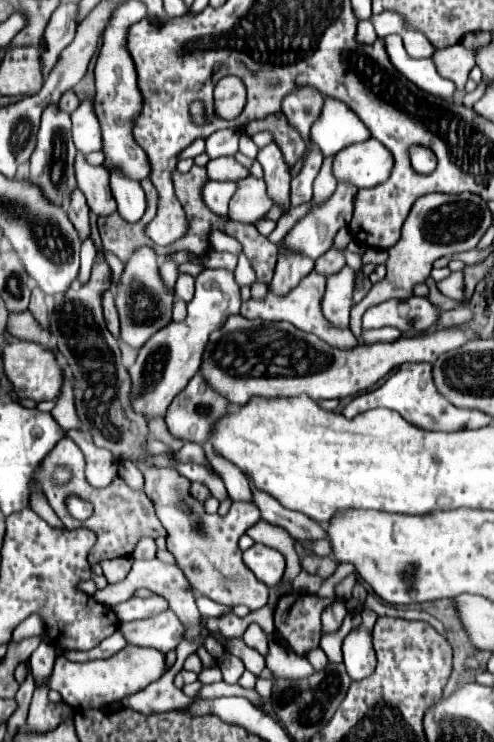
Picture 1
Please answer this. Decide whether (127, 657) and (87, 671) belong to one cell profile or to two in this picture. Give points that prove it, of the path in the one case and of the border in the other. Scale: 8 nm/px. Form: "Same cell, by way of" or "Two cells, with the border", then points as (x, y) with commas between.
Same cell, by way of (101, 683)

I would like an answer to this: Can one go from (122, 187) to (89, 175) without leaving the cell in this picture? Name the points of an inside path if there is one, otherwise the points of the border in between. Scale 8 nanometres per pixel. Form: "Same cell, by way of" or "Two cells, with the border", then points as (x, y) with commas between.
Two cells, with the border (109, 168), (109, 185), (117, 204), (117, 211)

